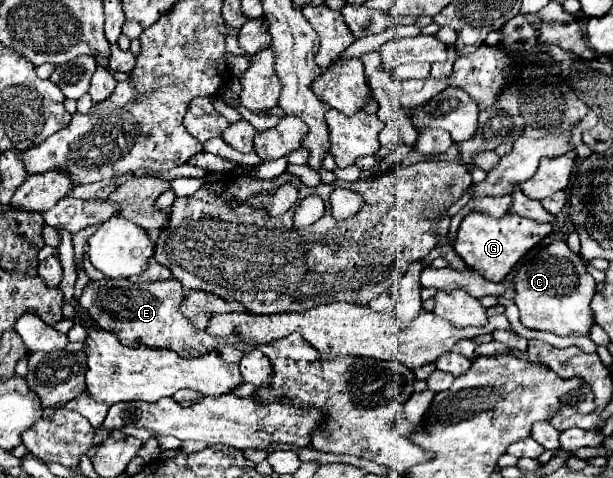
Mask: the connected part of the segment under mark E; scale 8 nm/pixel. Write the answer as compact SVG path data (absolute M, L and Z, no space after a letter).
M103 278L91 280L79 298L85 312L105 330L117 334L119 342L127 346L147 346L161 350L175 350L187 358L207 354L215 350L217 338L209 336L205 330L195 330L191 322L179 312L185 292L177 280L161 280L153 284L133 284L125 278Z

